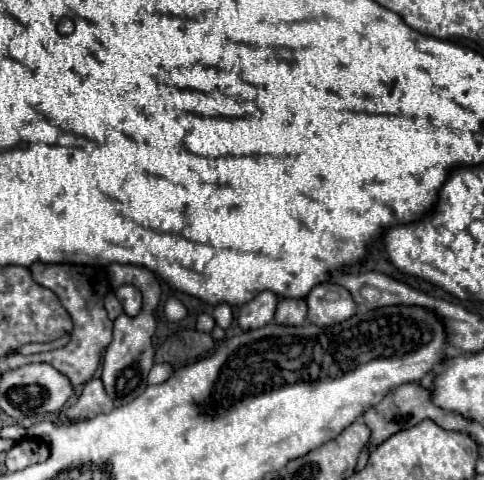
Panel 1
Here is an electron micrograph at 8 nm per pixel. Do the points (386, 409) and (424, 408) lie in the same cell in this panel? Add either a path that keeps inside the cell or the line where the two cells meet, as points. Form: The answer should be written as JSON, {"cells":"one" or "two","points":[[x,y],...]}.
{"cells":"one","points":[[405,408]]}

